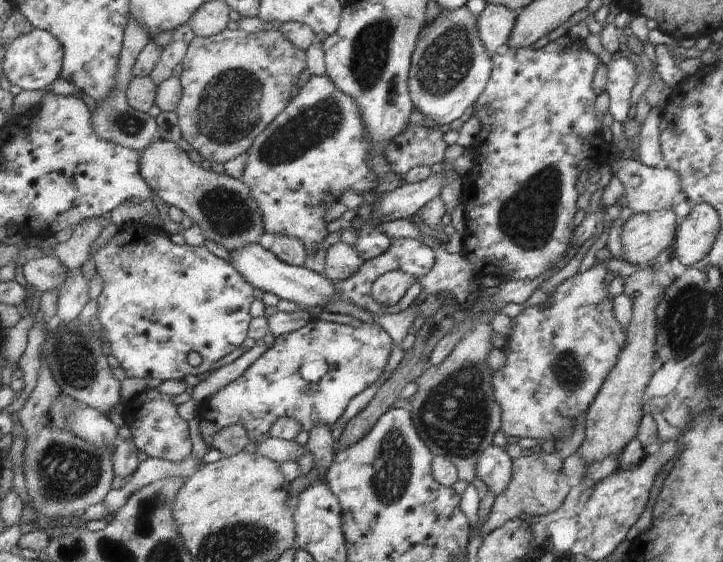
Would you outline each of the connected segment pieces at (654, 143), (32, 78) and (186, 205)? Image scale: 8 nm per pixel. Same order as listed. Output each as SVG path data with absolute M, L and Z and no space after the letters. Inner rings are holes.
M662 105L651 108L639 129L639 146L637 146L637 161L648 167L665 167L665 158L662 156L660 131L657 124L661 119Z
M34 29L29 35L9 41L3 58L2 70L12 85L18 85L22 91L37 91L51 86L62 77L66 54L61 42L44 29Z
M157 140L142 152L141 170L150 188L167 206L174 205L184 216L193 220L202 229L206 241L217 244L229 253L261 242L265 232L264 217L249 186L241 179L205 170L175 142L165 140Z

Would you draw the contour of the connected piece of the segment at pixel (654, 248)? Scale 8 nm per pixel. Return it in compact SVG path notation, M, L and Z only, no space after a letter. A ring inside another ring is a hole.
M673 210L632 214L623 223L621 258L631 265L647 264L662 253L669 253L677 234Z

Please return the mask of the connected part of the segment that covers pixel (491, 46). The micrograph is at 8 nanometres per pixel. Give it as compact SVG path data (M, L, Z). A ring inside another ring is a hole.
M489 4L478 15L478 36L491 56L498 54L509 44L517 20L518 16L502 5Z

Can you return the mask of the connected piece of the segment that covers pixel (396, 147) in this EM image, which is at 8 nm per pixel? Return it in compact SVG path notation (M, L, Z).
M411 124L384 152L392 169L404 178L414 167L430 167L437 162L445 162L447 148L447 144L443 142L443 133L439 130Z

